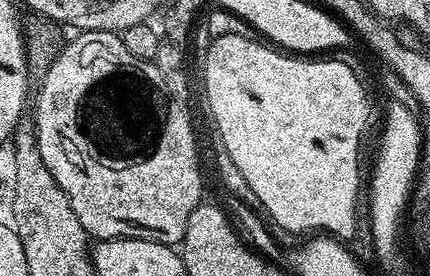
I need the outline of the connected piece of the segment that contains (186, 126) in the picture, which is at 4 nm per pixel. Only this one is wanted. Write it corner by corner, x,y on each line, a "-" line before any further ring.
83,31
74,34
69,44
62,46
53,56
53,62
44,68
45,80
41,83
41,92
37,95
37,119
35,130
39,157
43,157
43,165
47,165
47,173
55,177
59,189
67,193
67,201
71,201
71,209
75,209
75,217
83,225
83,229
94,240
103,239
142,239
170,245
180,244
187,229
187,217
202,202
201,195
201,163
197,160
197,139
193,136
193,123
181,103
173,104
175,95
167,89
156,64
147,59
135,57
123,45
120,34
112,31

